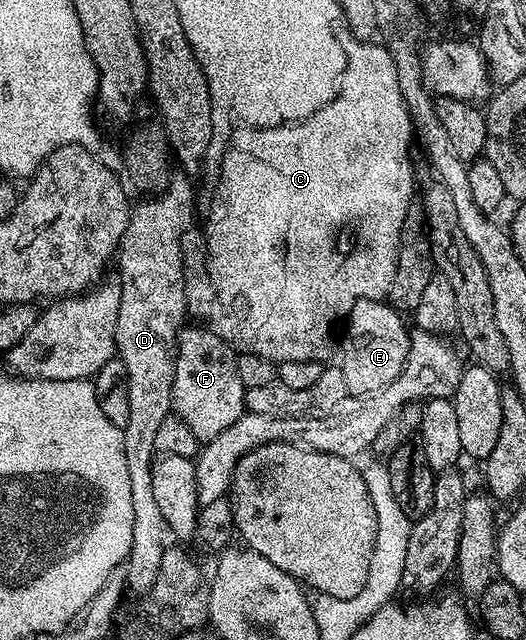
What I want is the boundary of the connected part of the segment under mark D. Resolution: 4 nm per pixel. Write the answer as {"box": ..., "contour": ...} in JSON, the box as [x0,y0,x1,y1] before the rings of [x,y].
{"box":[116,176,196,596],"contour":[[[186,176],[171,177],[170,183],[160,194],[147,197],[133,207],[128,220],[128,228],[118,247],[116,266],[122,269],[122,299],[120,312],[116,316],[116,354],[128,368],[128,424],[124,427],[124,460],[128,460],[128,481],[132,487],[132,548],[127,556],[124,569],[126,585],[129,593],[141,596],[149,592],[162,563],[164,541],[164,523],[160,516],[160,507],[152,493],[152,468],[156,461],[156,431],[160,423],[172,413],[172,384],[176,376],[176,356],[178,355],[178,331],[183,329],[187,321],[186,313],[186,281],[182,271],[182,253],[180,252],[180,236],[195,225],[196,187]]]}

